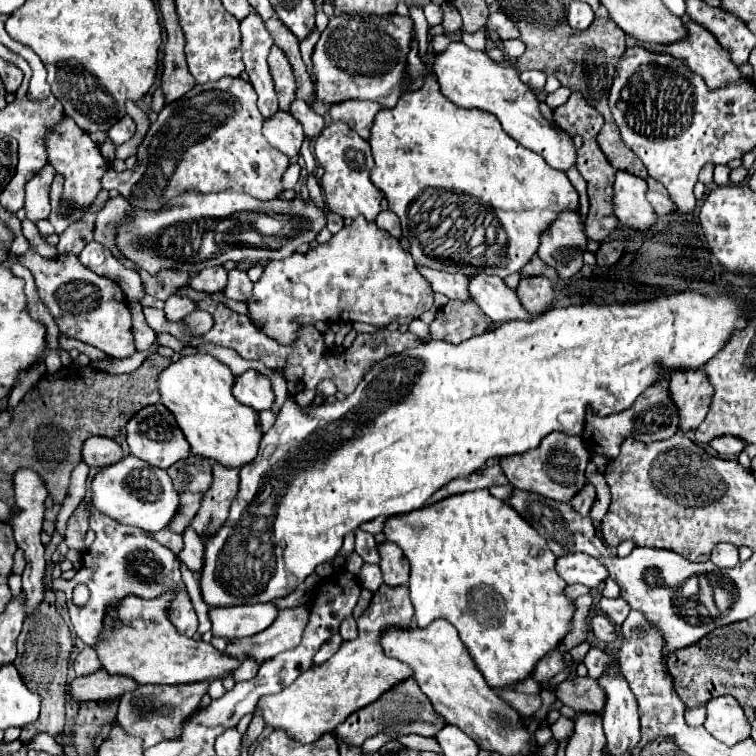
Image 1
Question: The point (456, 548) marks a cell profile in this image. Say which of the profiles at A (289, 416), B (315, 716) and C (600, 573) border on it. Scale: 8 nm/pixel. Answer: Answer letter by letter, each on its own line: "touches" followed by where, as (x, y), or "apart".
A: touches (412, 511)
B: touches (411, 603)
C: touches (557, 572)

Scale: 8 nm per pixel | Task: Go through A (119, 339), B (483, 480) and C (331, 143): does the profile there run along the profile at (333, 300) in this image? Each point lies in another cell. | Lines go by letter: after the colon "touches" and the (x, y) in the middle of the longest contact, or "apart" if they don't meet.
A: apart
B: apart
C: touches (364, 217)

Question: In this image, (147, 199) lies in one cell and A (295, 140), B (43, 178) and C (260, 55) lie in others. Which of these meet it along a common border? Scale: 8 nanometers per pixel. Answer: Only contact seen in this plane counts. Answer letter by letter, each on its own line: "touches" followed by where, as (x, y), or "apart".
A: touches (269, 142)
B: apart
C: touches (256, 99)

